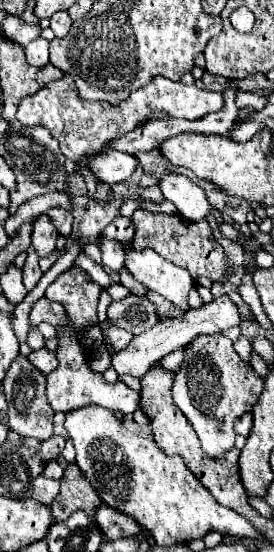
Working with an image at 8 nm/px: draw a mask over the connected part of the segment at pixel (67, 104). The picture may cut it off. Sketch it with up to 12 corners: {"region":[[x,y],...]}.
{"region":[[64,75],[20,101],[78,161],[152,113],[200,119],[216,91],[154,77],[118,105],[84,101]]}

